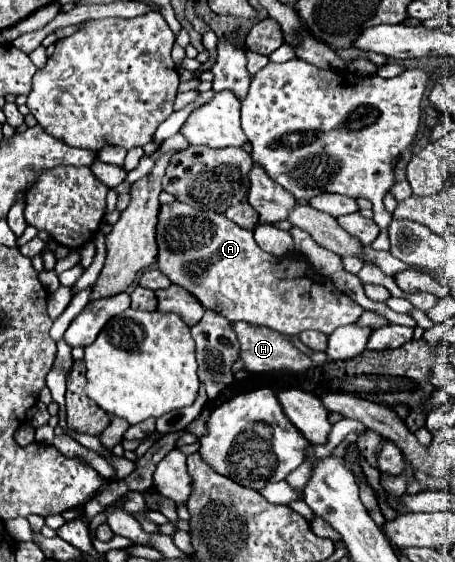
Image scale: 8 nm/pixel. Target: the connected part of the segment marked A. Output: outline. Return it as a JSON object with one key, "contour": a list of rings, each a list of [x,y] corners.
{"contour":[[[174,201],[170,205],[162,205],[158,213],[156,225],[156,243],[158,243],[158,267],[164,275],[170,277],[172,283],[188,289],[196,299],[206,307],[214,309],[230,323],[248,321],[256,325],[266,325],[276,331],[284,331],[288,335],[300,335],[304,329],[318,329],[330,335],[340,325],[354,323],[362,315],[362,307],[354,303],[346,293],[338,291],[326,277],[310,271],[308,263],[298,257],[274,257],[262,251],[252,237],[252,229],[240,229],[234,221],[218,215],[214,211],[200,211],[186,203]]]}

